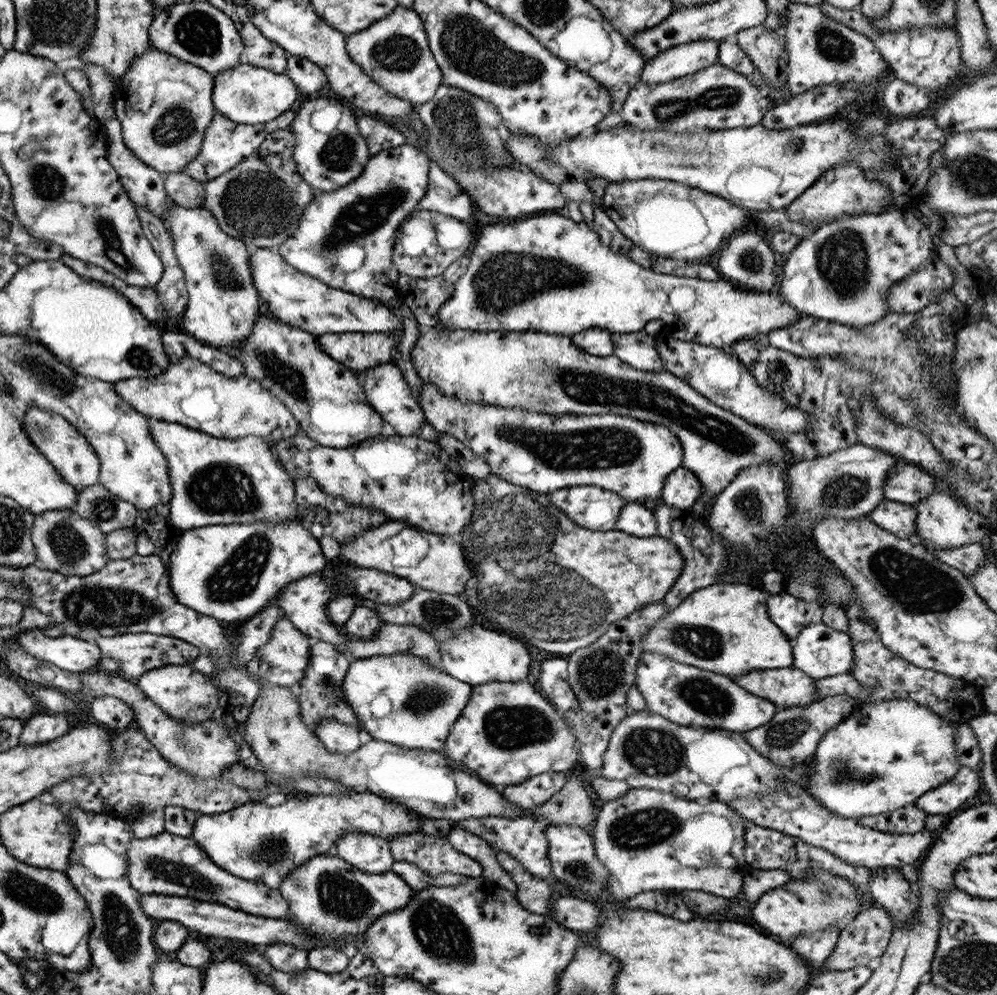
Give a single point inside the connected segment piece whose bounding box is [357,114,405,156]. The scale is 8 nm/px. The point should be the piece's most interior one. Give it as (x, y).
(378, 136)

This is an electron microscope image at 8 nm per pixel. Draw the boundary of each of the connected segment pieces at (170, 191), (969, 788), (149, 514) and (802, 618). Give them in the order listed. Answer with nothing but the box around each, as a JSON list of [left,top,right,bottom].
[[163,172,204,207],[913,766,981,815],[134,502,182,567],[766,590,822,640]]

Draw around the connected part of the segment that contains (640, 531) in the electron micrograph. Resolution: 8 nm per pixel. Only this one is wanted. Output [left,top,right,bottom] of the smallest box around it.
[614,503,657,537]

